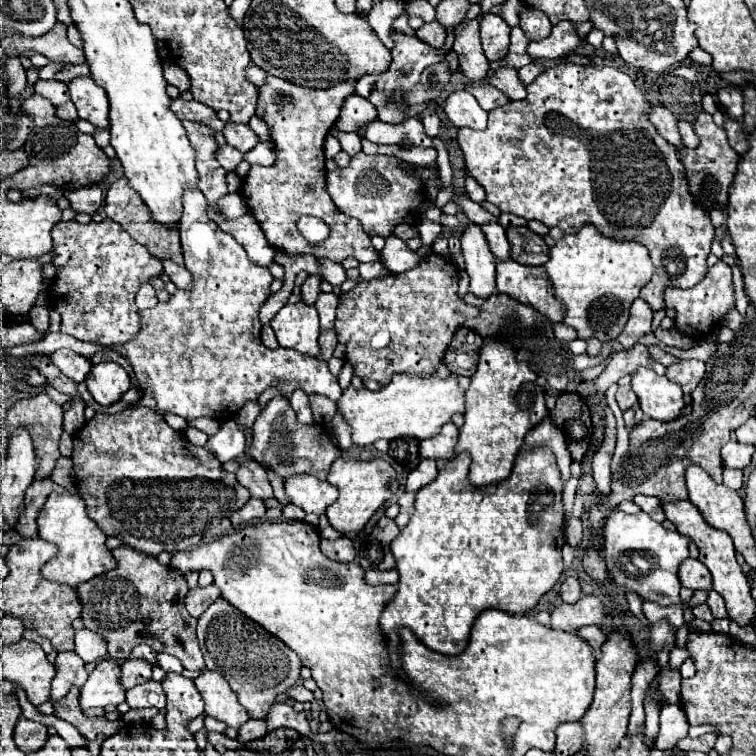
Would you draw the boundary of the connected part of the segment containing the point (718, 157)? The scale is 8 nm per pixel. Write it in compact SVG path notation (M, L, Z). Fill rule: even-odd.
M701 112L697 122L693 124L693 130L695 134L699 136L701 144L697 150L691 150L691 148L683 148L679 154L679 158L683 160L683 164L687 166L687 178L689 178L689 186L691 186L691 194L695 196L697 200L697 206L705 208L709 212L711 206L717 206L719 210L725 210L727 208L727 198L729 198L729 188L731 188L731 182L735 178L735 168L737 168L737 152L727 144L727 136L725 136L725 130L719 128L711 114L707 112Z

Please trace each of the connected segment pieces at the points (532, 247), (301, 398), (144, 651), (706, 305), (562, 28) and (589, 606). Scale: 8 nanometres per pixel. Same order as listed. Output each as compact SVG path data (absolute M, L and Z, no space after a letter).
M507 228L511 258L527 266L543 266L549 260L549 246L529 228Z
M293 392L293 396L289 398L289 404L293 406L297 420L301 424L309 424L309 426L315 424L313 416L311 416L311 408L309 408L309 398L305 396L305 392Z
M139 644L139 646L135 646L133 648L133 652L131 652L131 658L143 658L143 660L147 660L147 662L151 662L151 664L155 664L155 652L147 646L147 644Z
M717 262L713 268L709 268L707 276L693 288L689 290L681 290L681 288L667 288L665 290L665 304L673 306L677 310L675 316L675 328L681 334L687 336L695 336L695 338L703 338L705 332L719 326L719 322L723 320L723 316L735 308L735 286L731 280L731 268L725 262Z
M561 22L557 26L553 26L553 32L539 42L531 42L527 52L533 58L563 58L569 52L577 50L581 44L585 42L585 38L579 38L577 28L573 26L573 22Z
M583 596L575 604L561 604L555 610L551 610L549 628L573 632L587 624L599 624L605 618L607 618L607 614L597 596Z

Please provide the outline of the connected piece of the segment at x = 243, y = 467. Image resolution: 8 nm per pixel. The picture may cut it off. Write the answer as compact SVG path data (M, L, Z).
M245 454L237 456L235 458L239 462L239 470L237 470L237 482L241 486L245 486L251 496L257 496L257 498L269 498L273 496L273 488L269 484L269 478L267 478L267 472L251 458L247 458Z

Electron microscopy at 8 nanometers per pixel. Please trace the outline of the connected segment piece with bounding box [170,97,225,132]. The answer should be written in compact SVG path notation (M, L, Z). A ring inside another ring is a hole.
M178 97L173 99L170 104L170 109L174 114L177 114L181 120L205 120L207 124L211 124L217 132L223 130L225 122L221 122L213 110L205 108L203 104L195 100L183 100L183 98Z

